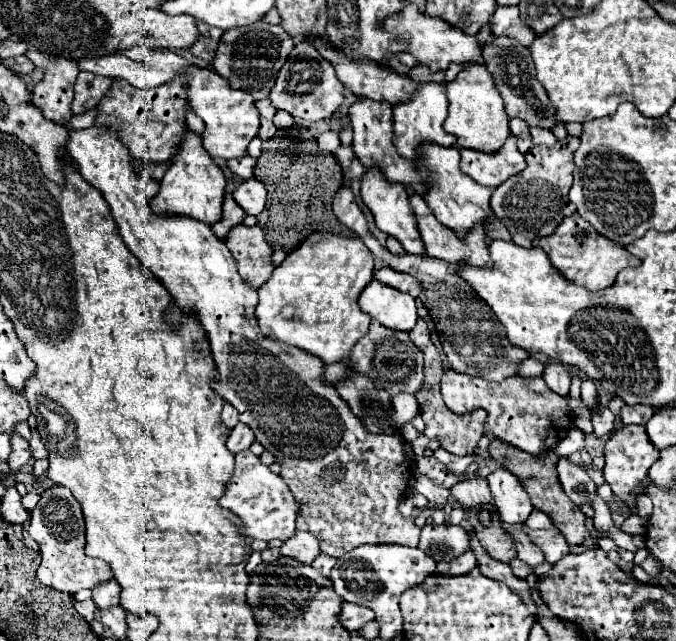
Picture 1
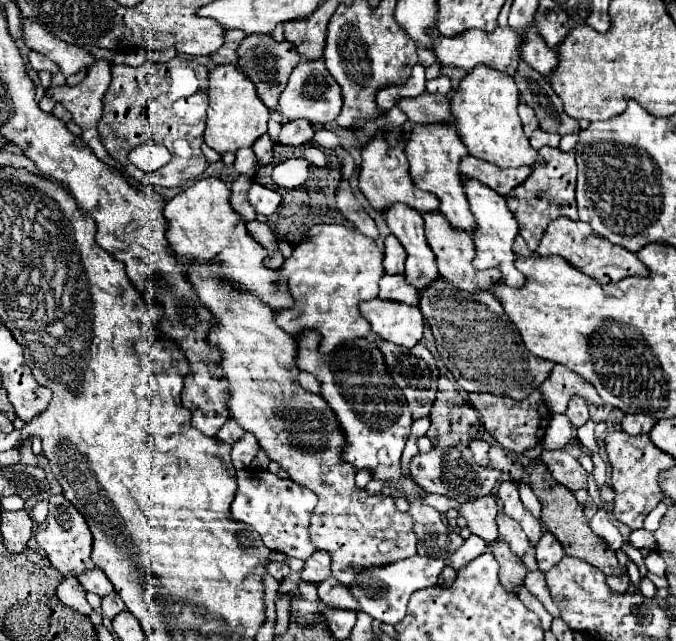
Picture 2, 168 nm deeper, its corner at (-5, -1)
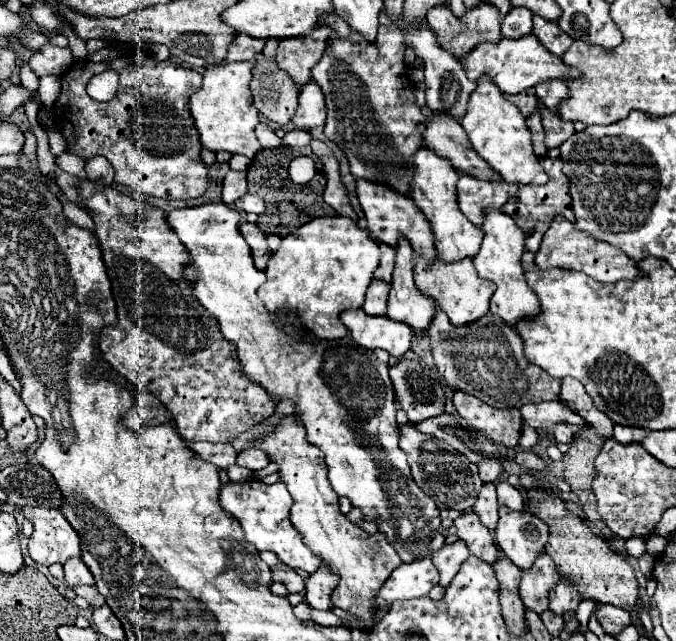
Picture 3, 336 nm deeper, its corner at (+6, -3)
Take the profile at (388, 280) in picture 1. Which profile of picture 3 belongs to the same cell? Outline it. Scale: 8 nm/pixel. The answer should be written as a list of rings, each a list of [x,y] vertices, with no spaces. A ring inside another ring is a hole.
[[[374,279],[368,287],[368,291],[366,291],[366,301],[364,301],[362,309],[368,315],[384,315],[386,301],[388,301],[388,291],[390,291],[390,283]]]

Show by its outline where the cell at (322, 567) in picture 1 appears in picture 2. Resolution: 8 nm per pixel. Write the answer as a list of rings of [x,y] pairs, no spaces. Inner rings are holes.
[[[327,577],[323,585],[319,585],[319,597],[325,601],[329,607],[341,607],[341,609],[359,609],[359,603],[355,597],[349,593],[345,585],[339,585],[333,577]]]

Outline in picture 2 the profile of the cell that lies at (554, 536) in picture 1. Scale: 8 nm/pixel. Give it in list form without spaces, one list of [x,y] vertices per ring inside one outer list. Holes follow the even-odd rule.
[[[543,533],[543,537],[539,539],[539,543],[535,545],[535,551],[537,551],[537,563],[539,563],[539,569],[541,571],[547,571],[551,569],[555,563],[561,561],[561,557],[565,555],[563,547],[559,545],[559,541],[551,535],[551,533]]]

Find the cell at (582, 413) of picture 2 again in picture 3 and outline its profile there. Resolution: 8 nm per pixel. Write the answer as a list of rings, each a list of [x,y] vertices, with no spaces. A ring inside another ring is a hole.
[[[558,423],[558,425],[554,427],[554,439],[556,439],[556,443],[570,443],[570,441],[572,441],[570,425],[566,425],[566,423]]]

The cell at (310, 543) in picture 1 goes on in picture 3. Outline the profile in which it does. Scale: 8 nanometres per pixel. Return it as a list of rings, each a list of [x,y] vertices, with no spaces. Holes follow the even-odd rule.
[[[320,567],[306,581],[306,603],[312,609],[330,609],[332,591],[336,589],[336,573],[330,567]]]

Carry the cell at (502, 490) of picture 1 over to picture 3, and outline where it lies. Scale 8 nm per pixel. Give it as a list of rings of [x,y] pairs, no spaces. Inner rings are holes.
[[[500,507],[498,513],[500,519],[494,529],[496,547],[502,549],[518,569],[532,567],[536,555],[540,555],[548,543],[548,525],[534,515],[524,515],[508,507]]]

